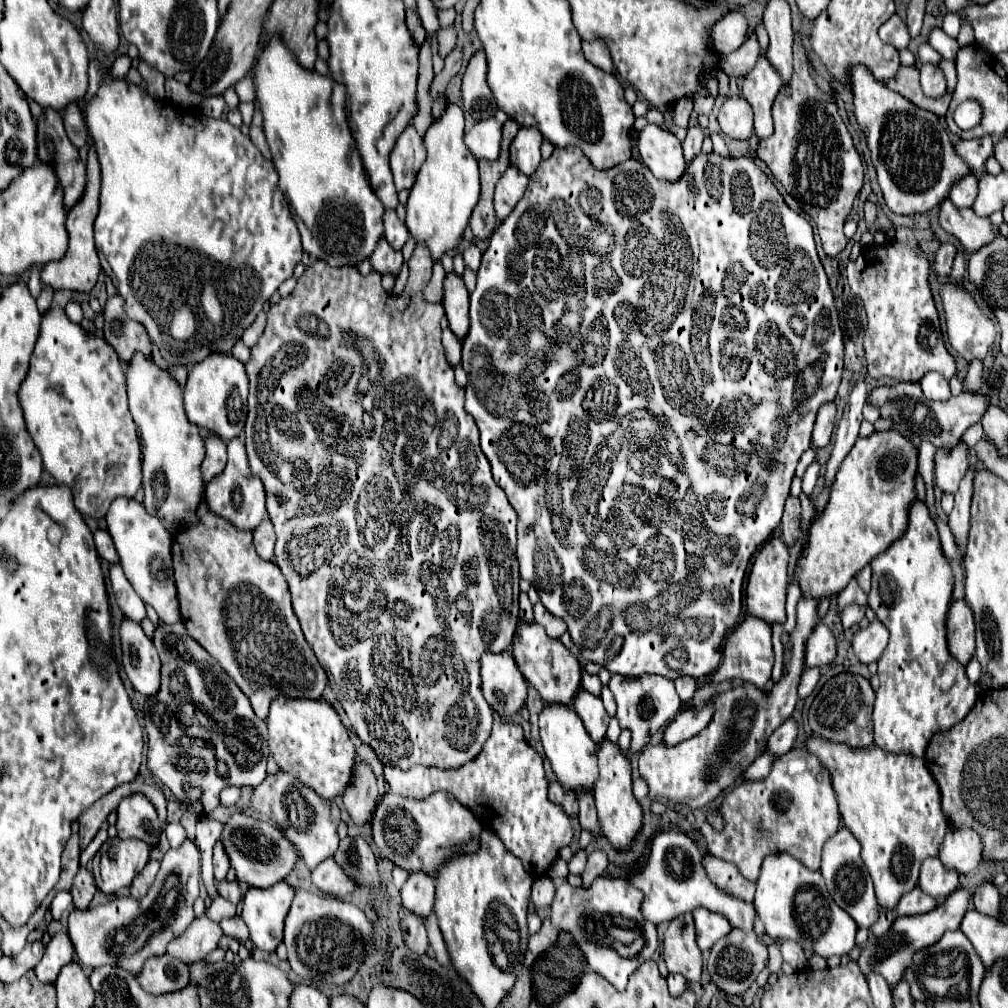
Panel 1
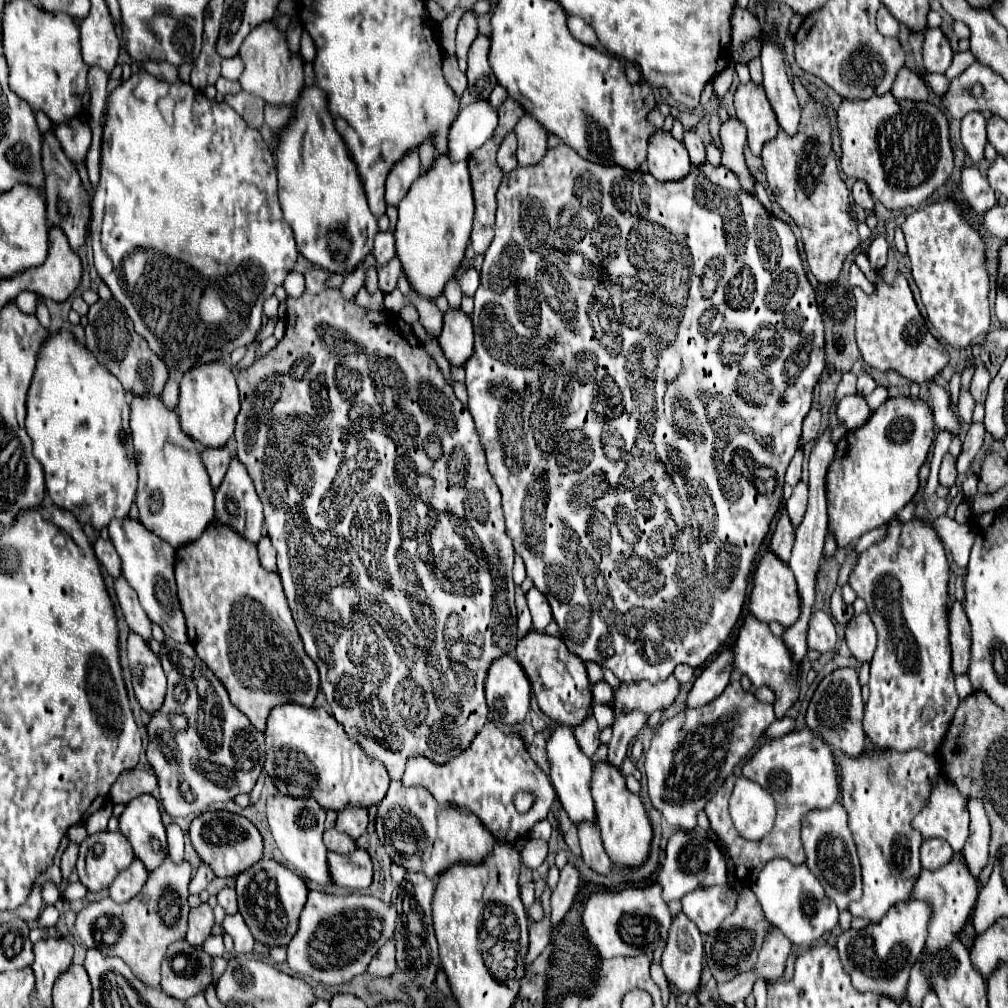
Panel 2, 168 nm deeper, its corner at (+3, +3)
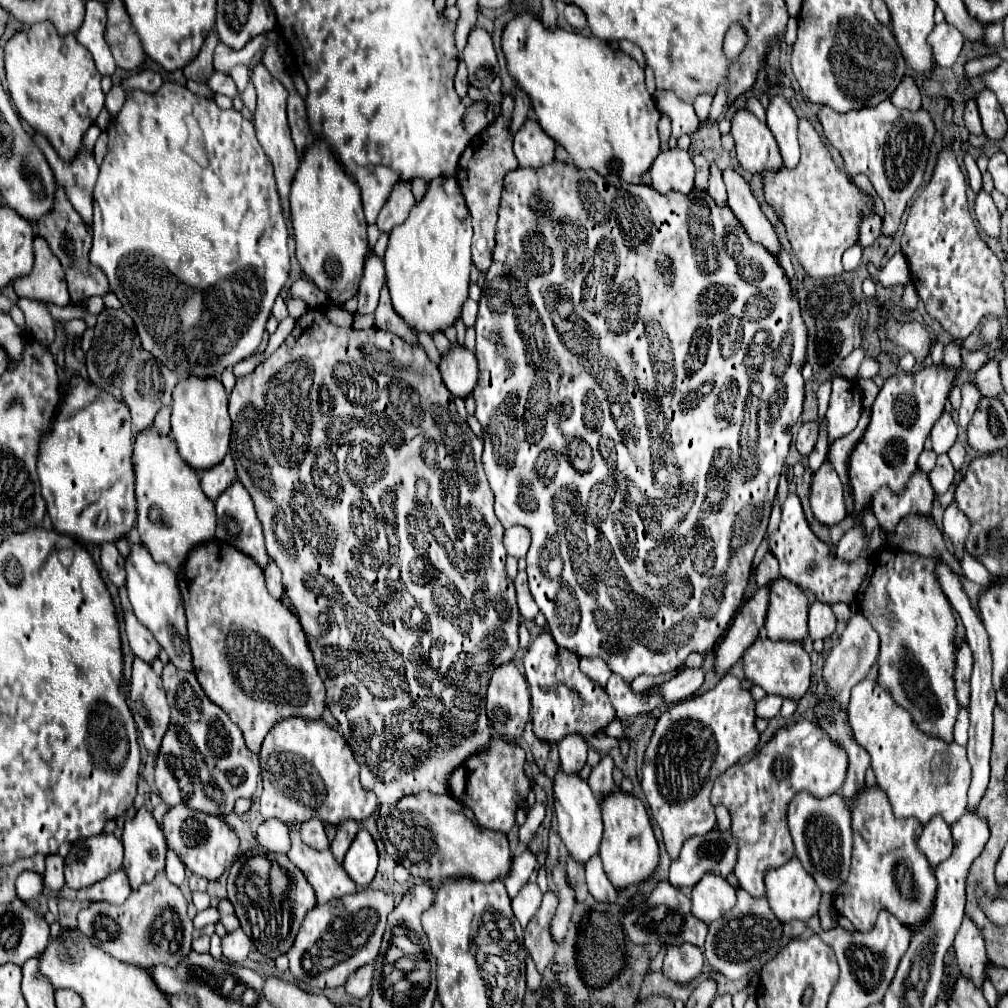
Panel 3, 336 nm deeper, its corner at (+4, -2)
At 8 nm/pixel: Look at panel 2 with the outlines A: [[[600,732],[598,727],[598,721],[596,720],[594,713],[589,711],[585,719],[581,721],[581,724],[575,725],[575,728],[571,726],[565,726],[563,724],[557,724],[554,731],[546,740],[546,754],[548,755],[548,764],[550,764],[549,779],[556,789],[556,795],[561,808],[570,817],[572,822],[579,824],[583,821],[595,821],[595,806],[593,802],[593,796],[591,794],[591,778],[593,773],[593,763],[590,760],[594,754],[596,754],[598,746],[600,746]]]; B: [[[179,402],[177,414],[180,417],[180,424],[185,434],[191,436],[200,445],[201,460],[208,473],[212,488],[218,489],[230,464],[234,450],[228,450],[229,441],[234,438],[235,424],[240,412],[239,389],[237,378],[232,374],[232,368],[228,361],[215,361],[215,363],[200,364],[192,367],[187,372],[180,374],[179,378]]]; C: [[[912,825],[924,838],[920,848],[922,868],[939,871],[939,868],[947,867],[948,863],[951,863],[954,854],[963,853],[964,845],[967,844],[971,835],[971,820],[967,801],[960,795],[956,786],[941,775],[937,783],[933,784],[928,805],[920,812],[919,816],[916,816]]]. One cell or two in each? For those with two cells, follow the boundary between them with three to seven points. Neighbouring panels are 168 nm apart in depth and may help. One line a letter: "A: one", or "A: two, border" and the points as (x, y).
A: two, border (573, 728), (579, 747), (590, 758)
B: two, border (227, 445), (219, 447), (203, 446), (200, 448)
C: two, border (924, 839), (941, 838), (954, 853)

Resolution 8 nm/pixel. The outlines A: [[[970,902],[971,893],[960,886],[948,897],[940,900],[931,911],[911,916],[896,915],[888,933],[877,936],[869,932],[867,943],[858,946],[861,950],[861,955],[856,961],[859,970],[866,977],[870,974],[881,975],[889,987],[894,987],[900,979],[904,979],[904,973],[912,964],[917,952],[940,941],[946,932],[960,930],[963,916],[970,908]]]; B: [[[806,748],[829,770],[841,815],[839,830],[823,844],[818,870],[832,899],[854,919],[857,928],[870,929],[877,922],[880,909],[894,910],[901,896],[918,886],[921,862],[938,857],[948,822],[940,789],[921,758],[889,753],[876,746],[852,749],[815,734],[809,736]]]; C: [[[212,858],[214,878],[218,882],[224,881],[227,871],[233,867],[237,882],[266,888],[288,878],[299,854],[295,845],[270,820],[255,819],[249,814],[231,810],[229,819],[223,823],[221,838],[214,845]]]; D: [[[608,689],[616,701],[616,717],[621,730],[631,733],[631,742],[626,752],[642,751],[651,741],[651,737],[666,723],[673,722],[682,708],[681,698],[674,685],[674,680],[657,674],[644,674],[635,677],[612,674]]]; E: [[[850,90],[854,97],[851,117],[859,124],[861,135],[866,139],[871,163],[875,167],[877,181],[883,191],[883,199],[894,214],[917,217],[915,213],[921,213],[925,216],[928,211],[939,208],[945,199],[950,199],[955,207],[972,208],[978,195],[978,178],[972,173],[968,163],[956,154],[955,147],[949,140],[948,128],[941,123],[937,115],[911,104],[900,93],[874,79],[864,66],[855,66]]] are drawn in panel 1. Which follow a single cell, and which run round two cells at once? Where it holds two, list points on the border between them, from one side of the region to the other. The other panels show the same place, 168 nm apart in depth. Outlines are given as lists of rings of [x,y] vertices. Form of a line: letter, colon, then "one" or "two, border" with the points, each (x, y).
A: one
B: two, border (841, 823), (860, 846), (859, 854), (870, 876), (874, 898), (880, 908)
C: two, border (220, 840), (225, 854), (230, 867)
D: one
E: two, border (971, 172), (964, 175), (951, 187), (947, 195), (948, 198)

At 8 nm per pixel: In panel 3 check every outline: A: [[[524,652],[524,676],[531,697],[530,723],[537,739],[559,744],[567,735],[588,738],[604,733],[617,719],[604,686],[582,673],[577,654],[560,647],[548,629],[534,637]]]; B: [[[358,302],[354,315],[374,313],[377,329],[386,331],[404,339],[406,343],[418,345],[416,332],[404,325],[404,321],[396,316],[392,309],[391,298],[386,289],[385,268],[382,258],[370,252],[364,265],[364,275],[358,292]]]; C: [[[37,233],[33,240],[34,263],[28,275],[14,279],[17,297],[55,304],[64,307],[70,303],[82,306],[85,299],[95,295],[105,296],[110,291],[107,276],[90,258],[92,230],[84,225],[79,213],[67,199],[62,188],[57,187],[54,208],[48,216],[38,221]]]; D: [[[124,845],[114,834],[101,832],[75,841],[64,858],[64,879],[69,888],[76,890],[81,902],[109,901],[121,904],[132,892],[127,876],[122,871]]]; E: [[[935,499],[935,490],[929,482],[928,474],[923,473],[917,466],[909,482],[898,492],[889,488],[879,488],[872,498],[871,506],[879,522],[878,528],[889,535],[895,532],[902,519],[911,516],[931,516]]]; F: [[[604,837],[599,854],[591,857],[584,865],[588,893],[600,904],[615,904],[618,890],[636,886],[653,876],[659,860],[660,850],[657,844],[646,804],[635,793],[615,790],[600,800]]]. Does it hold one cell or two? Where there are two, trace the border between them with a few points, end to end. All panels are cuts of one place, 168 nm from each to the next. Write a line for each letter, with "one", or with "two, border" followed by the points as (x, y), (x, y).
A: one
B: two, border (385, 286), (379, 292), (374, 313)
C: two, border (39, 236), (47, 243), (48, 248), (62, 266), (70, 302)
D: two, border (121, 870), (110, 872), (85, 888), (76, 890)
E: one
F: two, border (598, 854), (606, 877), (617, 890)

